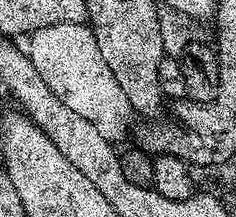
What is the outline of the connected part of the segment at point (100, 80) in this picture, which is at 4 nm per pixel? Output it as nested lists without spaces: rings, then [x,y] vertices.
[[[87,22],[46,25],[46,29],[32,32],[30,42],[26,54],[34,69],[38,69],[46,85],[68,109],[74,109],[78,117],[86,117],[114,145],[127,137],[128,126],[134,120],[133,109],[126,101],[126,93],[122,93],[122,85],[114,81],[114,73],[110,73],[110,65],[106,65],[96,35]]]

